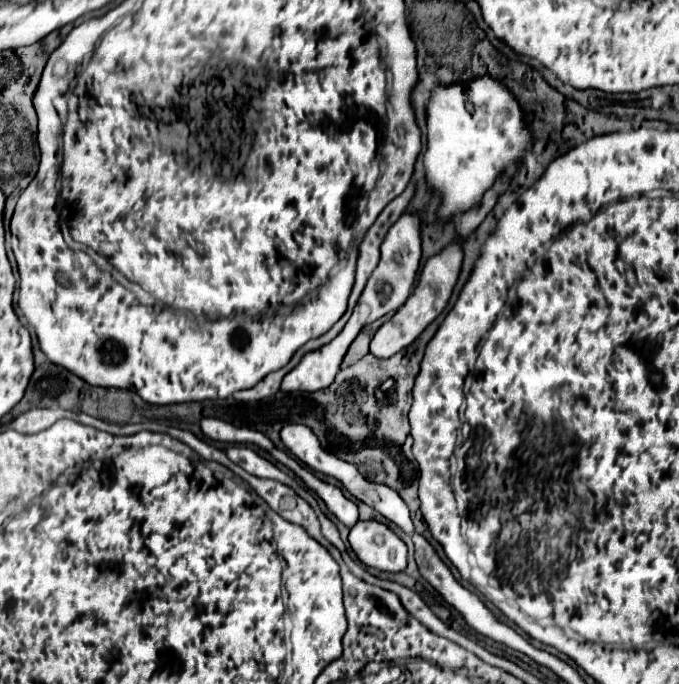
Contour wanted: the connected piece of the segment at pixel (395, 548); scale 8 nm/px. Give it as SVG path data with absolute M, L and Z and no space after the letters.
M359 520L349 532L349 544L355 556L369 568L381 572L403 572L407 568L407 546L377 520Z

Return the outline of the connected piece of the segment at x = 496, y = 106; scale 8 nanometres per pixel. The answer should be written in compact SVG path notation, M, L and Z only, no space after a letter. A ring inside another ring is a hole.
M483 76L467 82L467 90L463 84L453 84L439 88L439 92L431 96L427 104L427 142L429 148L425 152L425 174L431 190L443 194L439 218L447 220L451 216L461 216L471 206L477 206L483 194L493 186L495 178L511 166L517 166L531 144L531 134L525 124L525 112L511 96L511 92L497 80Z

